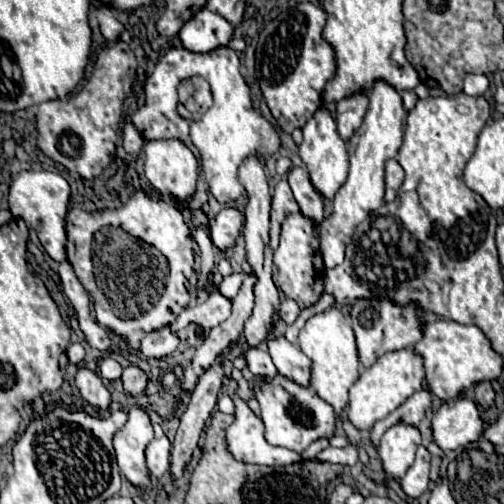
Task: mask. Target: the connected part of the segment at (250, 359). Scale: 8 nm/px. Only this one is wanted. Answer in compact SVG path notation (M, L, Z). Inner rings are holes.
M244 347L240 357L246 359L248 369L258 377L272 377L274 373L278 373L278 369L274 367L268 351L264 351L262 347Z

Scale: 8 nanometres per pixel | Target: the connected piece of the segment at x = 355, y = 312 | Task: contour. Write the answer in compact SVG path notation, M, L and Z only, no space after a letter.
M362 299L352 305L350 317L352 317L352 329L356 333L356 343L358 343L358 357L364 367L370 367L378 357L390 351L412 347L422 337L422 323L418 319L418 309L414 305L398 307L390 301Z

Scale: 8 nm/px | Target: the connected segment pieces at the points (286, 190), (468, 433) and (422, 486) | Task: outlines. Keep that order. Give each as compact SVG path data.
M280 179L274 187L274 197L272 197L272 213L270 213L270 239L272 239L272 249L278 247L278 235L280 235L280 225L282 219L286 219L288 213L300 211L298 203L294 201L294 195L290 191L290 185L286 179Z
M470 399L442 403L432 417L432 441L442 451L452 451L474 443L482 435L480 411Z
M418 447L416 461L412 463L412 467L406 471L406 475L400 481L402 491L410 499L418 499L428 489L428 483L430 483L428 473L430 473L430 453L424 447Z

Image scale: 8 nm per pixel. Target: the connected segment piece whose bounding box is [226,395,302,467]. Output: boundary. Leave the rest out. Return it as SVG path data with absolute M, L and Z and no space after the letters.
M238 395L232 397L234 401L234 423L226 429L226 443L228 451L234 455L236 461L250 463L250 465L292 465L302 457L290 449L274 447L264 439L264 425L254 415L254 411L246 405L244 399Z

